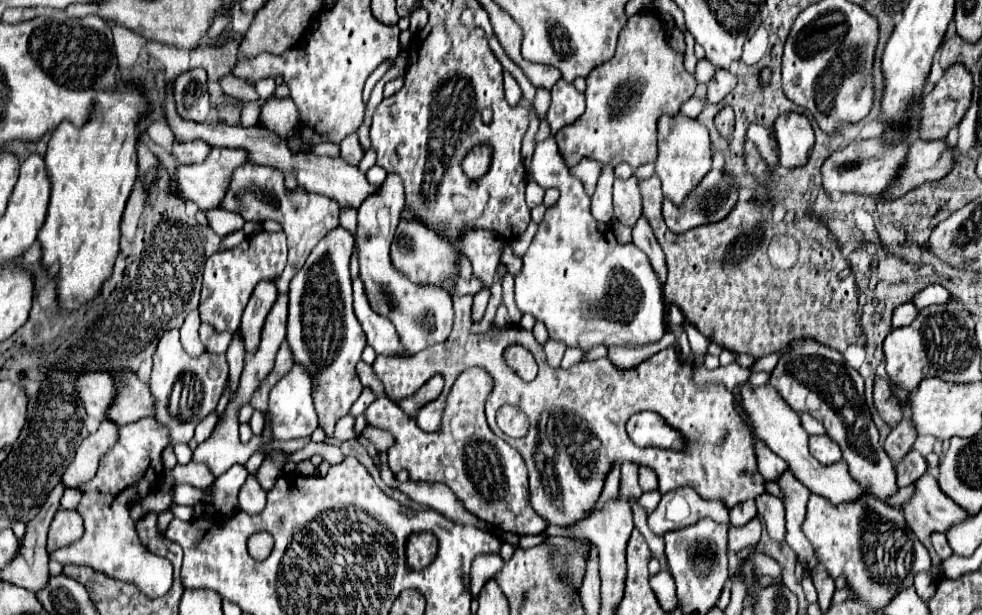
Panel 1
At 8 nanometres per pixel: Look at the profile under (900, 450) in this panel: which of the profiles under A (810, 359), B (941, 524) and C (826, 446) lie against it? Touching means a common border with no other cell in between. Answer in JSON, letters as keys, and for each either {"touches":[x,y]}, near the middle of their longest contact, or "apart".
{"A":{"touches":[887,453]},"B":"apart","C":"apart"}

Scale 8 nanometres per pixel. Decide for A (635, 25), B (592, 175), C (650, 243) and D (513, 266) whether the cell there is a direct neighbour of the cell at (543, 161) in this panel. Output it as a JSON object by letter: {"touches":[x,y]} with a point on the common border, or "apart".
{"A":{"touches":[560,153]},"B":{"touches":[580,182]},"C":{"touches":[648,262]},"D":{"touches":[520,269]}}

